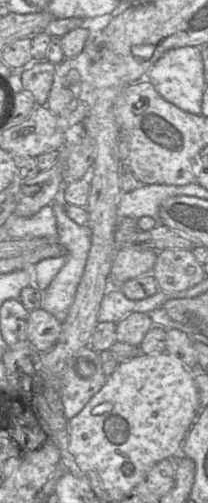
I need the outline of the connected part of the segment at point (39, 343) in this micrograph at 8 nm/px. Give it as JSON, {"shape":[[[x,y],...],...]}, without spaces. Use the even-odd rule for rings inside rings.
{"shape":[[[42,308],[29,311],[27,341],[37,351],[50,349],[58,340],[62,322]]]}

